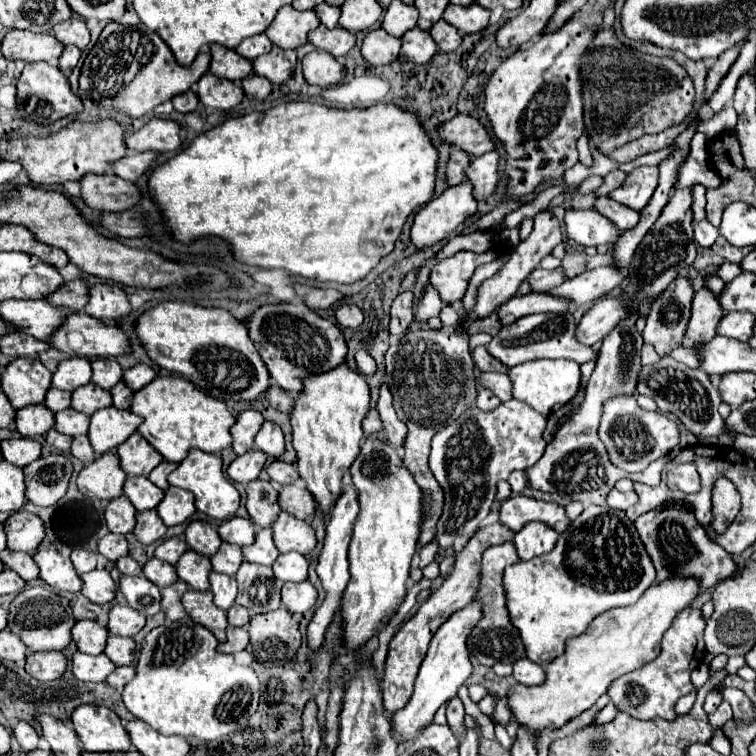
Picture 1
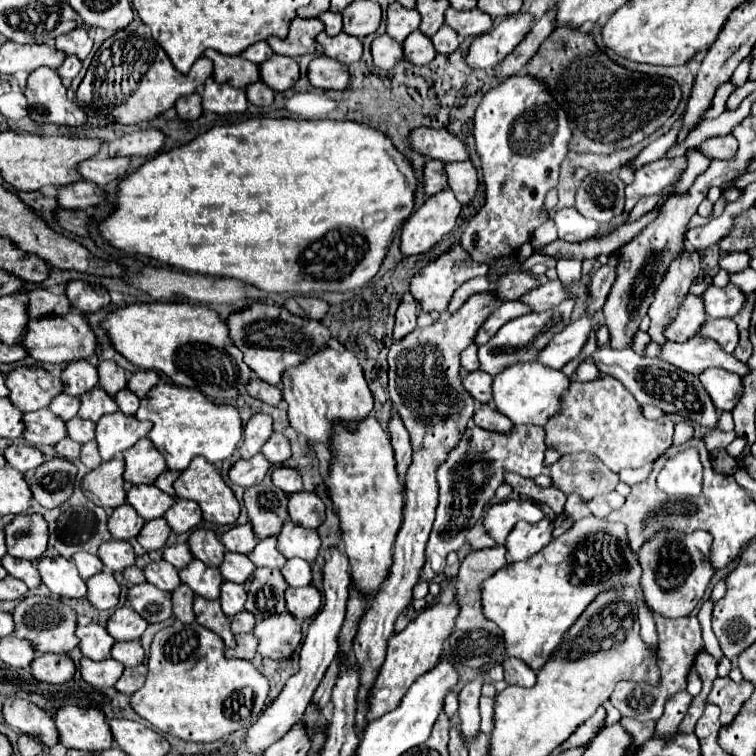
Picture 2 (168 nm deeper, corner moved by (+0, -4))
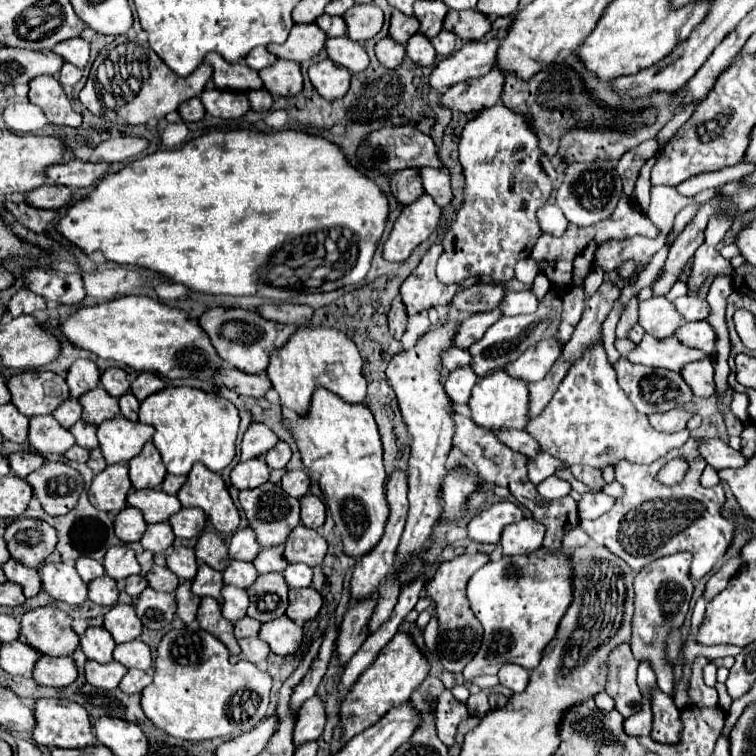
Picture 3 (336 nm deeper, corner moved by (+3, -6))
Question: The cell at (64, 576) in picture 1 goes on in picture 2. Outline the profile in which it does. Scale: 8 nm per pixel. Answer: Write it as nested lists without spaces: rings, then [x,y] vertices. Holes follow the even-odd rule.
[[[63,556],[43,558],[39,562],[39,574],[43,584],[55,596],[63,598],[83,598],[87,594],[87,586],[79,576],[75,564]]]

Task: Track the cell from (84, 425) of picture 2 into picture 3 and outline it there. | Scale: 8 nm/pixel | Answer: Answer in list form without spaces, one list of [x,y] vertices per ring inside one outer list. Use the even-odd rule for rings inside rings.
[[[78,420],[72,428],[70,428],[72,436],[76,438],[76,444],[86,448],[86,450],[92,450],[98,446],[98,438],[96,438],[96,426],[94,424],[88,424],[84,420]]]

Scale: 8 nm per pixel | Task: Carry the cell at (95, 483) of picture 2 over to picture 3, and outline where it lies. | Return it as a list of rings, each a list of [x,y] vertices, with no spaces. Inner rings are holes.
[[[112,464],[92,478],[88,500],[98,510],[120,512],[126,506],[126,494],[130,488],[132,484],[128,478],[128,464]]]

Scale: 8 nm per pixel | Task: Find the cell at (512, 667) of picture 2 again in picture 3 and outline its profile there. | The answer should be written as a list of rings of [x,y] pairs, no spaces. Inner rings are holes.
[[[504,664],[498,672],[500,686],[510,688],[512,692],[524,692],[528,686],[528,670],[518,664]]]

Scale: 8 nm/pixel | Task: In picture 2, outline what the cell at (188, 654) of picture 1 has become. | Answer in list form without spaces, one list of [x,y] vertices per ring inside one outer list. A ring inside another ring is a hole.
[[[177,620],[173,626],[159,630],[151,644],[147,666],[149,666],[147,682],[143,684],[141,690],[137,690],[131,696],[131,706],[141,718],[151,722],[155,728],[173,734],[177,738],[191,742],[219,740],[235,730],[251,726],[265,708],[265,700],[269,694],[269,680],[251,662],[239,658],[227,658],[223,640],[215,632],[203,628],[197,622],[181,624]]]

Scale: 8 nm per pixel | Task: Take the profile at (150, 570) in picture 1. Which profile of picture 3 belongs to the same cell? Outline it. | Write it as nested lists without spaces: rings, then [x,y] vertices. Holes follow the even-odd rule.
[[[154,566],[148,574],[146,574],[146,580],[150,584],[152,590],[158,590],[158,592],[174,592],[180,584],[178,576],[172,574],[168,568],[164,566]]]

